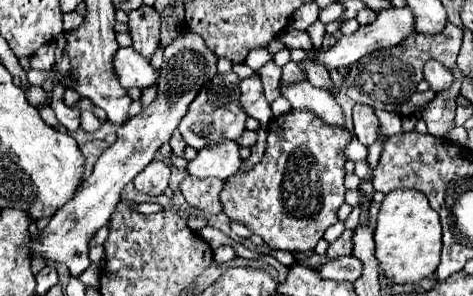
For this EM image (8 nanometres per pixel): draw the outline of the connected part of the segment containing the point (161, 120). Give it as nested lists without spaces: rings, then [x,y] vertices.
[[[184,29],[168,47],[164,47],[162,73],[156,83],[158,97],[140,115],[132,117],[118,129],[116,143],[100,155],[92,175],[80,183],[76,195],[56,211],[40,237],[30,243],[32,253],[38,253],[42,259],[64,263],[74,277],[90,267],[88,241],[110,221],[124,185],[128,185],[154,159],[160,145],[170,139],[182,121],[200,87],[204,87],[204,83],[216,75],[216,61],[218,59],[212,55],[212,51],[204,47],[204,39],[200,39],[200,35],[192,35],[188,29]]]

